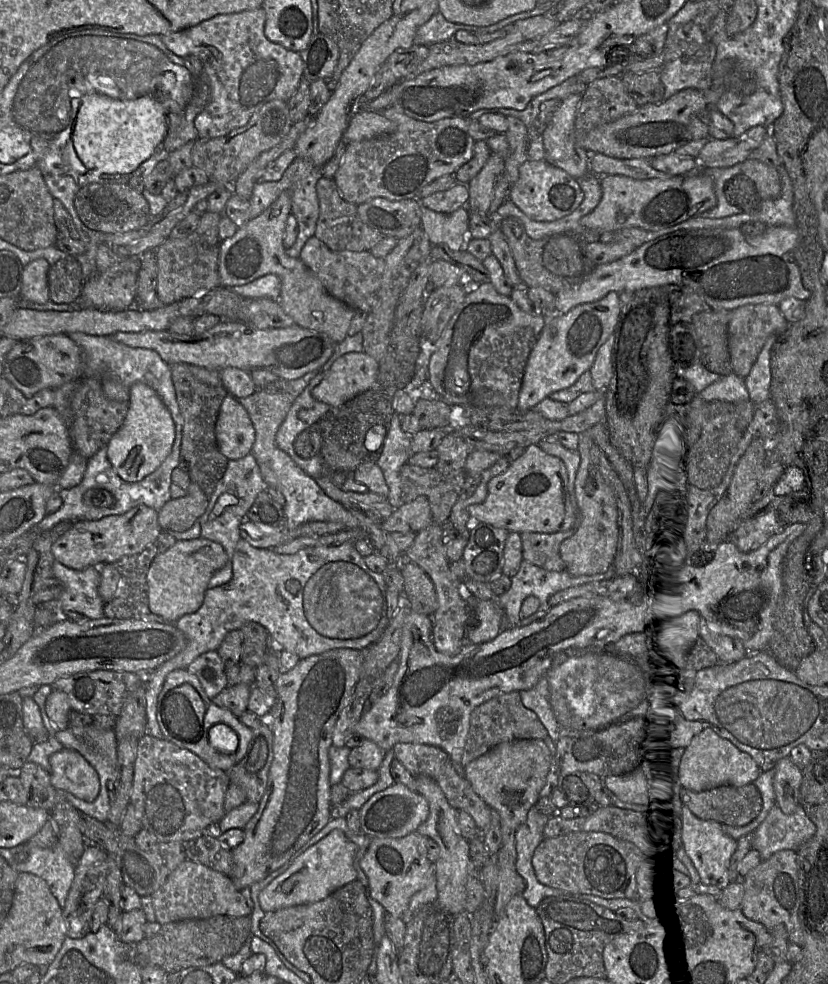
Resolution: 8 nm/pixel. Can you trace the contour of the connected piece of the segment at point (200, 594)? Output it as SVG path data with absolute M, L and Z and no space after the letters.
M201 537L177 541L168 550L155 557L148 571L148 599L151 612L161 616L167 623L175 623L182 616L196 612L203 604L205 592L212 576L222 569L226 563L227 553L224 547L217 542Z

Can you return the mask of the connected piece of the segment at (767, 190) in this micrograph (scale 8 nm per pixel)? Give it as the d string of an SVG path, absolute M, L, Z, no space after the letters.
M749 157L743 162L743 173L755 183L764 200L780 196L782 184L779 168Z

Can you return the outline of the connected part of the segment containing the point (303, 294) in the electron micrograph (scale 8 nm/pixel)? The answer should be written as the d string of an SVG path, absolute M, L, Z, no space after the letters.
M285 190L262 214L240 227L234 236L221 241L218 256L221 286L232 288L268 274L275 274L281 281L279 303L283 311L296 325L322 332L339 344L348 335L356 310L331 296L320 279L300 258L292 258L286 254L283 239L290 214L291 192Z

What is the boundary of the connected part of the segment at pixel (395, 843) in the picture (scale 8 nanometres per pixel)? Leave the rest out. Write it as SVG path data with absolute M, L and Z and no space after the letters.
M417 831L401 838L372 838L359 862L368 877L372 898L395 917L401 918L408 909L412 896L432 880L433 864L428 859L427 840L427 837Z

